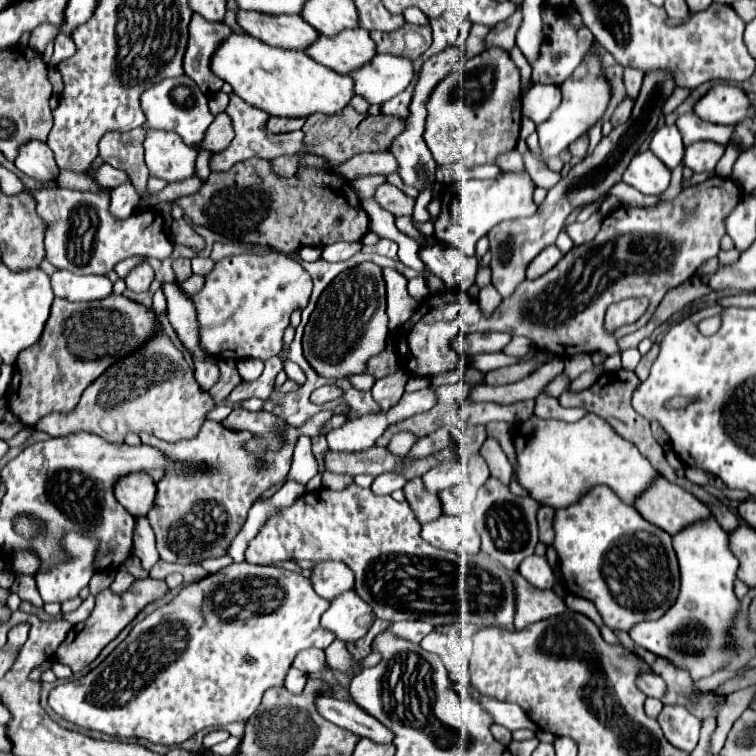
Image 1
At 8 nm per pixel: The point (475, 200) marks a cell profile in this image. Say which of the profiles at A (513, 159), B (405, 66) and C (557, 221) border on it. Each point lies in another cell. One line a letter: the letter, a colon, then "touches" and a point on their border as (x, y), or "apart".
A: touches (514, 172)
B: apart
C: touches (512, 219)

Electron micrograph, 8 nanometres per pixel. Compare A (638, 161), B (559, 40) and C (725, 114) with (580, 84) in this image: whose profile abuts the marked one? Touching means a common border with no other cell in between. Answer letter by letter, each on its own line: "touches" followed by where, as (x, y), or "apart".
A: apart
B: touches (578, 67)
C: apart

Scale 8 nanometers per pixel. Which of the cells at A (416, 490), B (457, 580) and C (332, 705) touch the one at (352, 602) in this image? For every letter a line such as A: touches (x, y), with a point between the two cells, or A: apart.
A: apart
B: touches (366, 602)
C: apart

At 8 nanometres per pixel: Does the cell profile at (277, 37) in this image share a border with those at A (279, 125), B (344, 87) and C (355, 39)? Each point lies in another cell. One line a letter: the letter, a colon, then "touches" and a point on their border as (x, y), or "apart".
A: apart
B: touches (273, 46)
C: touches (311, 44)

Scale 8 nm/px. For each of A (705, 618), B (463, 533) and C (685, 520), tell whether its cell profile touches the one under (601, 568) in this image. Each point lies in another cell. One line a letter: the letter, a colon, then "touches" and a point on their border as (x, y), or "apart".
A: touches (678, 589)
B: apart
C: touches (651, 522)

